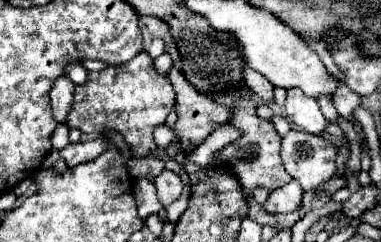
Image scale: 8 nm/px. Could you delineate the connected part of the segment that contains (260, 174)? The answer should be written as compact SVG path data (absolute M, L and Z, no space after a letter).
M244 99L238 105L234 105L232 109L234 109L234 119L230 123L236 125L238 129L242 129L244 135L238 141L224 147L216 157L212 157L212 163L222 163L222 165L228 165L228 169L236 171L238 179L244 187L244 193L248 193L248 195L256 187L266 187L272 191L272 189L278 189L280 185L286 185L288 181L292 181L292 177L286 173L282 159L280 159L280 137L276 135L270 121L260 119L256 115L256 103Z

